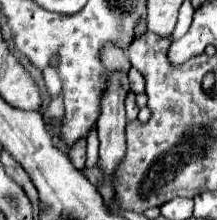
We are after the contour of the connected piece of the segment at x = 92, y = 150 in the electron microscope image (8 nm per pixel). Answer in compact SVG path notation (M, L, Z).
M92 127L88 133L88 157L86 157L86 167L92 167L98 159L98 129Z

